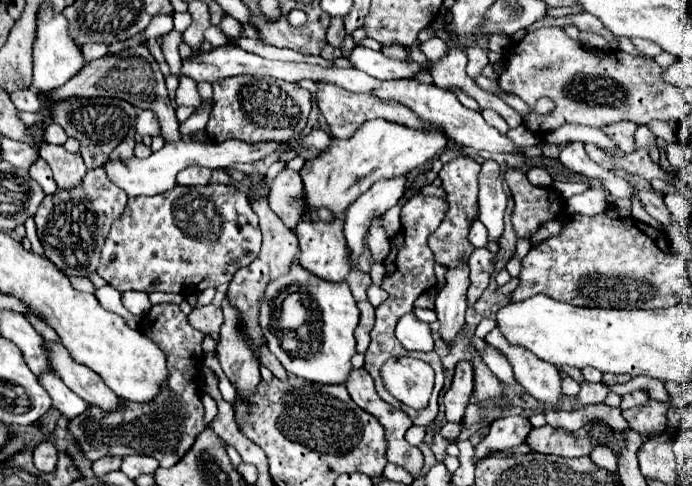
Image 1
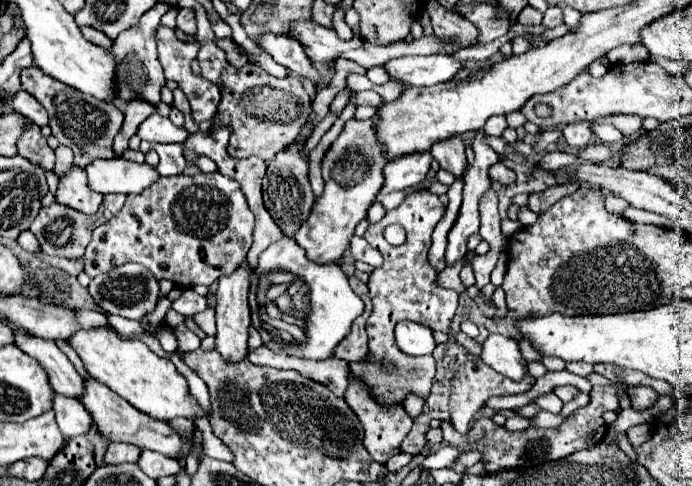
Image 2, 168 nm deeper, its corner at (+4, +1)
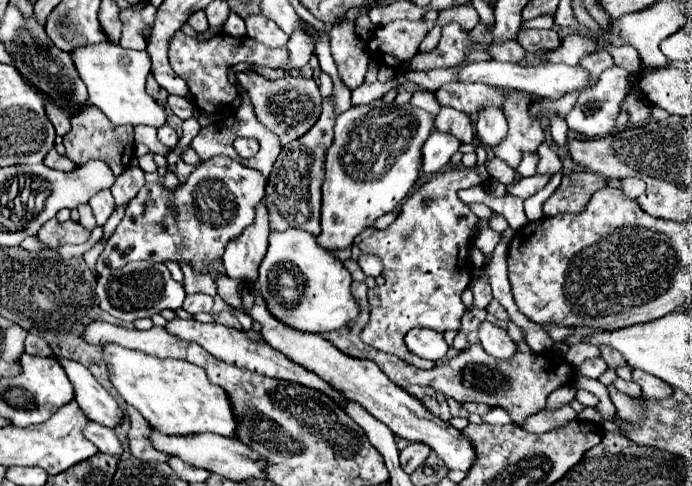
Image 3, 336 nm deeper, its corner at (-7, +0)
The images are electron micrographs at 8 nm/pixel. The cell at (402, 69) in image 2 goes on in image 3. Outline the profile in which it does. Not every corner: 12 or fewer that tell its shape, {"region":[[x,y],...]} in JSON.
{"region":[[468,62],[458,82],[528,90],[542,98],[586,86],[582,66]]}

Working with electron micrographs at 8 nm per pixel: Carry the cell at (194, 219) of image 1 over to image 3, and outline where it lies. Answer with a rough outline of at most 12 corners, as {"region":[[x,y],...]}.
{"region":[[228,156],[144,184],[96,264],[216,274],[256,218],[260,172]]}

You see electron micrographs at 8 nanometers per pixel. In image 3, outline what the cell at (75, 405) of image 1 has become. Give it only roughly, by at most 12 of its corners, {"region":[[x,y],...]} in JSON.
{"region":[[94,420],[84,424],[86,436],[100,452],[120,456],[122,444],[112,428]]}

